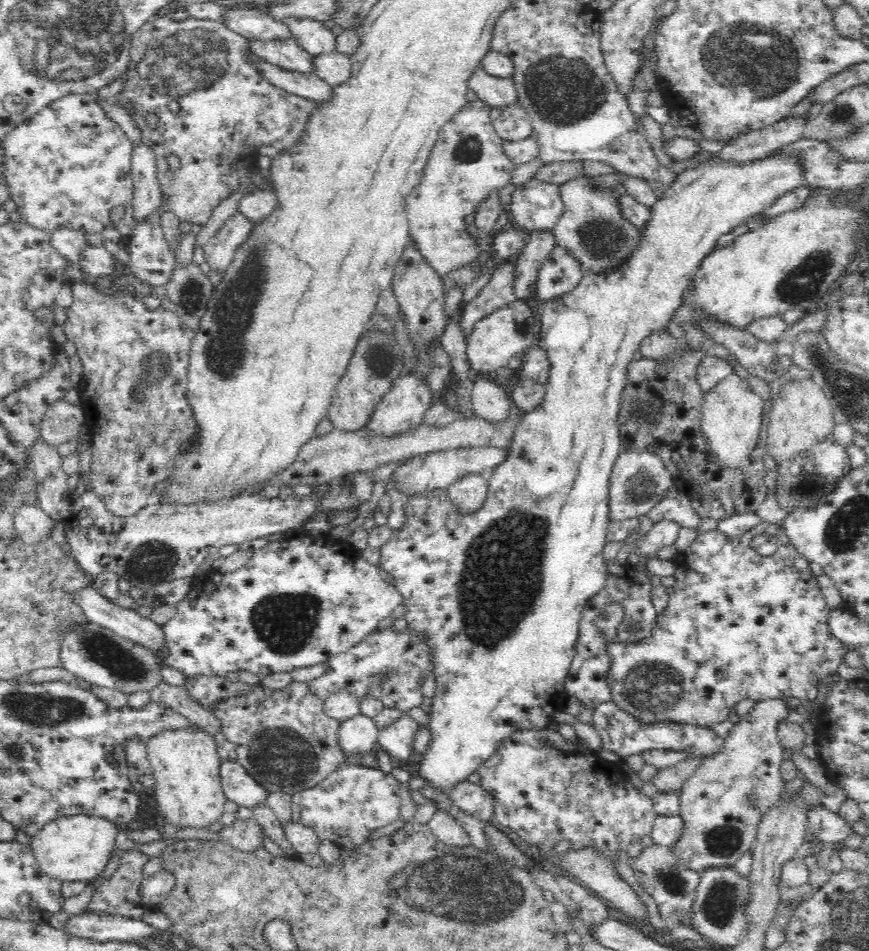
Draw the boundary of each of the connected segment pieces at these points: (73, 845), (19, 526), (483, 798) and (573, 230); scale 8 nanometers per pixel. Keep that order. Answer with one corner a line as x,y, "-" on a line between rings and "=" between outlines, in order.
90,815
58,816
31,836
31,850
39,870
58,880
92,881
106,868
113,853
114,840
121,828
109,820
=
22,503
11,509
13,529
22,540
36,541
51,534
53,519
36,503
=
468,779
454,782
452,790
446,794
447,800
458,805
470,816
487,822
493,813
493,796
482,786
=
584,175
561,184
560,190
565,211
552,233
555,242
572,251
585,272
599,272
610,265
618,265
636,248
640,229
620,215
620,209
614,203
614,192
606,193
598,189

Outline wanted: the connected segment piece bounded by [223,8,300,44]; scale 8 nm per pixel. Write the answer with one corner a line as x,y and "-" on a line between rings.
234,8
224,24
229,25
234,32
244,36
251,42
294,42
300,44
298,37
291,32
286,24
276,21
273,17
262,14
256,9
243,10

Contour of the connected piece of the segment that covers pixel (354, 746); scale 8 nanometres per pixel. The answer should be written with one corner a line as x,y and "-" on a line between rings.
360,712
346,718
339,729
340,742
347,755
352,752
371,753
377,747
379,728
370,715

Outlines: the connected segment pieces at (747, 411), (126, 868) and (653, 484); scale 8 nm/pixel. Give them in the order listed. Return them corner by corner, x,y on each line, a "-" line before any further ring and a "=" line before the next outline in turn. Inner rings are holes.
735,372
707,391
706,404
702,407
702,428
709,438
710,448
726,465
746,465
749,462
758,444
762,408
762,399
756,395
749,380
=
137,849
123,851
118,868
96,888
85,912
142,919
146,908
140,904
138,888
144,877
142,868
149,858
=
622,449
615,458
609,481
609,518
610,522
618,523
622,520
636,519
648,515
662,503
662,497
668,494
670,487
677,485
674,474
660,454
645,449

